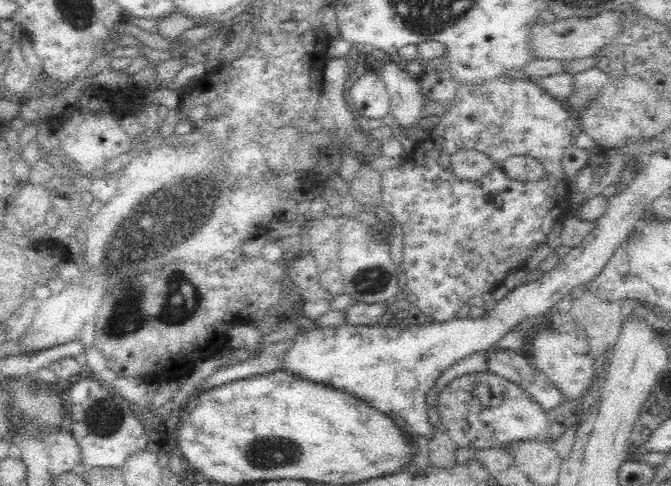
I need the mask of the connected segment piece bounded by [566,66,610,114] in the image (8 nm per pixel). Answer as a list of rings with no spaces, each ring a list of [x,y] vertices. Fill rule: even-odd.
[[[593,66],[589,70],[573,75],[574,96],[566,101],[566,106],[575,114],[588,107],[588,104],[599,96],[601,88],[609,81],[609,76],[598,67]]]

